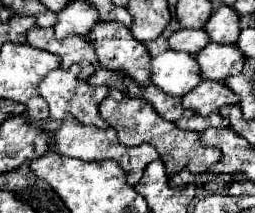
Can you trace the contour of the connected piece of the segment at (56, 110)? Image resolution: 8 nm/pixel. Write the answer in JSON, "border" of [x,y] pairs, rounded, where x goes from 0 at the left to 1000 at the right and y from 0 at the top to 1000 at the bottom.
{"border":[[[286,305],[271,324],[216,324],[200,333],[153,399],[153,446],[192,484],[192,512],[200,512],[200,559],[255,559],[263,540],[286,540],[294,559],[310,559],[318,577],[341,577],[341,587],[380,587],[380,596],[427,596],[420,568],[396,559],[388,540],[388,484],[412,465],[412,455],[443,455],[459,474],[475,474],[490,446],[459,418],[435,418],[435,408],[380,408],[380,399],[349,399],[341,380],[318,380],[302,352],[310,352],[310,315]]]}

